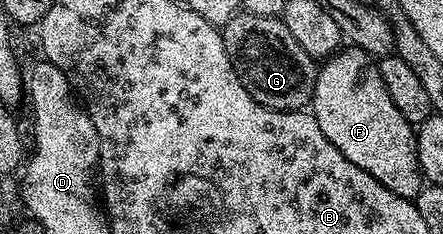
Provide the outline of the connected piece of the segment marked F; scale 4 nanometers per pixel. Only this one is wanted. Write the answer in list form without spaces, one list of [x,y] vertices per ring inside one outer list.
[[[341,48],[320,63],[311,113],[323,128],[323,136],[363,172],[375,176],[391,192],[413,200],[423,185],[423,175],[417,162],[415,127],[395,108],[395,103],[383,84],[374,55],[356,48]]]

